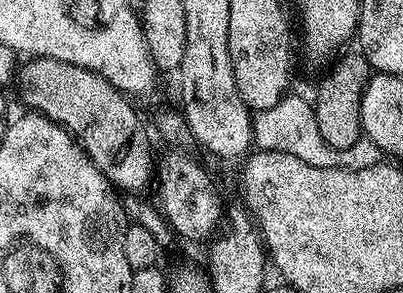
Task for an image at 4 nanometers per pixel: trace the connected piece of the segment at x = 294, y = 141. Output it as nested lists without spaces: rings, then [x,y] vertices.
[[[286,94],[278,104],[271,106],[271,110],[263,110],[253,117],[253,142],[262,152],[278,152],[292,154],[307,166],[320,168],[346,168],[347,170],[367,170],[367,166],[382,163],[383,153],[371,138],[362,135],[355,146],[347,146],[347,150],[335,150],[335,146],[328,144],[319,134],[319,122],[315,122],[315,110],[308,99],[301,96]]]

